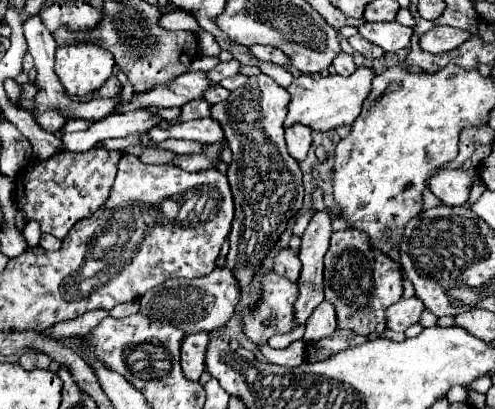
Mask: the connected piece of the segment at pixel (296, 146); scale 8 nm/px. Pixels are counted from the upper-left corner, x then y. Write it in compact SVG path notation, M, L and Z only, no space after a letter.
M292 124L286 128L286 144L288 144L288 152L294 160L302 162L306 158L306 152L312 144L312 136L310 136L310 128L304 124Z

